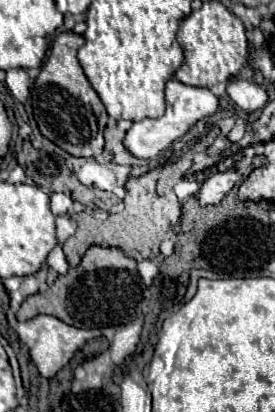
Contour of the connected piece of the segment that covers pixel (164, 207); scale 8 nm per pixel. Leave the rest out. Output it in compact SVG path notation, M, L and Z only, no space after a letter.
M199 145L189 149L177 163L167 163L163 167L157 167L157 169L153 169L151 173L147 173L143 177L131 177L125 183L125 189L127 189L127 195L123 199L125 201L125 209L115 213L115 215L109 215L105 221L97 221L97 219L93 219L87 213L79 213L75 217L77 231L63 243L63 251L67 255L69 267L77 267L81 257L85 255L85 251L91 245L119 247L123 253L127 253L135 261L155 259L159 255L159 243L163 239L167 239L169 231L173 229L173 223L179 221L179 215L181 215L179 199L177 199L177 195L173 191L173 185L191 167L193 155L195 155L197 149L199 149Z

